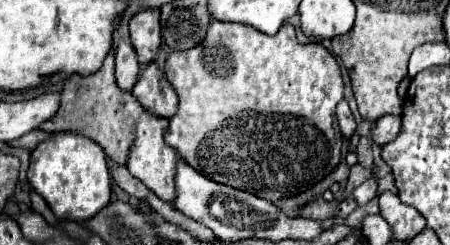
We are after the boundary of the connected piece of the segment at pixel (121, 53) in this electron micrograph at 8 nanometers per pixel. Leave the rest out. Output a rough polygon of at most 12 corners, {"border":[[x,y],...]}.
{"border":[[130,43],[116,45],[116,85],[130,91],[140,63]]}

